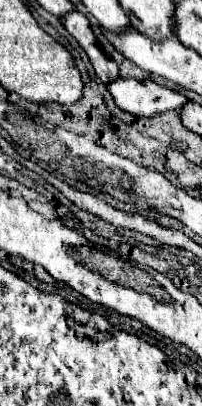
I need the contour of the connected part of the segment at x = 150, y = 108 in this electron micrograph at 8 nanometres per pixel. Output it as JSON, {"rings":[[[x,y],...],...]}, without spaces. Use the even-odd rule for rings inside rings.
{"rings":[[[116,79],[108,85],[116,105],[136,117],[154,117],[166,111],[178,111],[186,105],[186,97],[174,89],[162,87],[150,79]]]}

